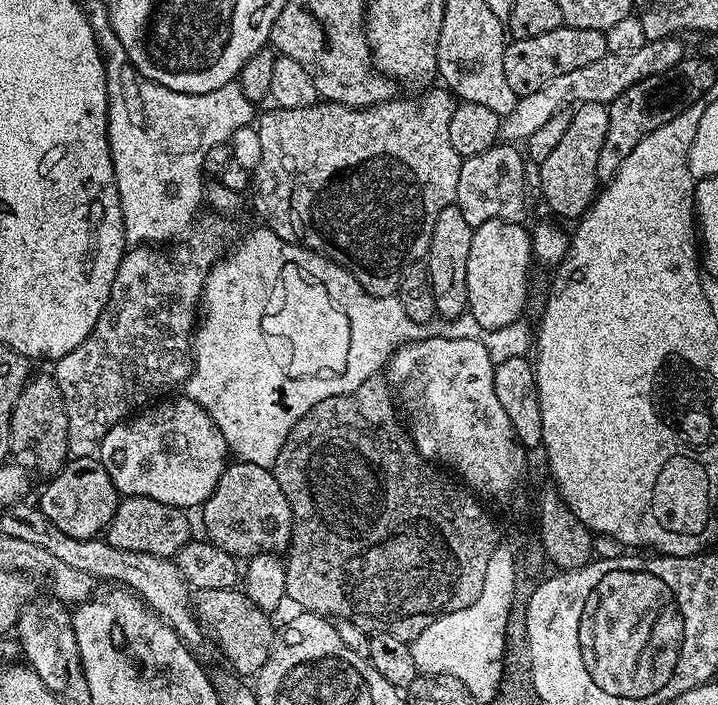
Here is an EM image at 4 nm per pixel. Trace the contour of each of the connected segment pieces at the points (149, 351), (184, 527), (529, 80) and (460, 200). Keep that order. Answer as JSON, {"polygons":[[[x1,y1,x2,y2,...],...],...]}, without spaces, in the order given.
{"polygons":[[[216,218,213,224,208,224,205,228,197,227,187,239,180,242,185,244,177,243,172,246,177,248,161,250,156,246,132,246,125,251,118,266,118,274,114,274,108,304,102,310,94,330,73,352,54,364,58,390,62,390,62,398,68,411,69,457,96,456,100,451,102,438,113,426,129,414,135,413,141,406,171,393,171,388,176,388,179,384,181,387,187,381,188,375,194,370,192,339,198,324,204,283,208,277,208,269,221,259,225,251,227,222,227,219]],[[124,496,114,510,106,529,106,539,110,546,118,550,138,550,142,554,175,557,182,546,193,539,192,524,188,521,189,513,183,508,175,508,166,502,140,496]],[[562,26,558,30,550,30,550,34,538,34,538,38,512,40,505,50,503,65,511,89,516,96,521,97,534,94,534,90,546,86,550,78,558,78,558,74,578,70,578,66,590,66,590,62,598,62,598,58,602,58,608,51,603,32]],[[497,142,490,150,482,150,482,154,461,159,455,203,472,229,491,220,509,220,519,224,525,219,524,207,528,204,524,197,524,187,528,184,528,176,524,173,526,156,516,148,519,147,512,142]]]}

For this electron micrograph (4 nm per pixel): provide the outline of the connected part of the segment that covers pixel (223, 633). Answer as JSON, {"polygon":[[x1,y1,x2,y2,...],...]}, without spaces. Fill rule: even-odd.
{"polygon":[[236,588,226,590,199,590,194,596,194,611,201,629,212,635,220,652,232,663,231,671,241,678,255,677,257,672,266,666,266,658,270,658,272,643,277,629,272,628,273,617,263,612,243,591]]}

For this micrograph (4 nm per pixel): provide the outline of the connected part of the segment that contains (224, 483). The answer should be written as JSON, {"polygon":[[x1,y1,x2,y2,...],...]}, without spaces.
{"polygon":[[232,462,218,478,218,486,202,505,207,539,231,556,247,558,259,552,283,553,292,542,292,511,277,473,243,462]]}

